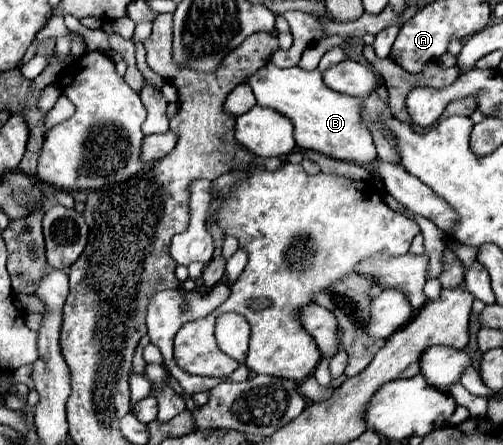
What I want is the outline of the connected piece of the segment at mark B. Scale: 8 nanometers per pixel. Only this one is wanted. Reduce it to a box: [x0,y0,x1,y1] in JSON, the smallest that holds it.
[246,63,376,163]

